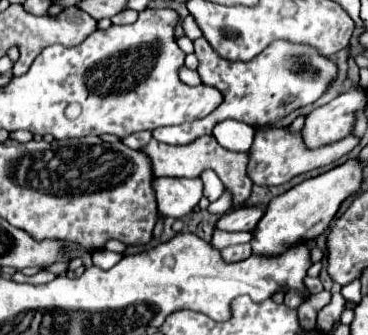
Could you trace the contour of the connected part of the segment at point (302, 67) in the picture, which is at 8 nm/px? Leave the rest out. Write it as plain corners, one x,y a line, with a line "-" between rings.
204,36
194,40
194,48
198,56
198,74
202,82
216,86
222,92
224,102
198,122
180,124
174,128
156,128
152,134
158,142
190,144
204,134
212,134
212,128
226,118
234,118
258,126
274,124
276,120
290,114
292,110
316,102
320,94
326,90
328,82
336,76
336,66
328,58
320,56
312,48
290,44
284,40
272,42
268,48
264,48
258,56
254,56
248,62
232,62
220,58

